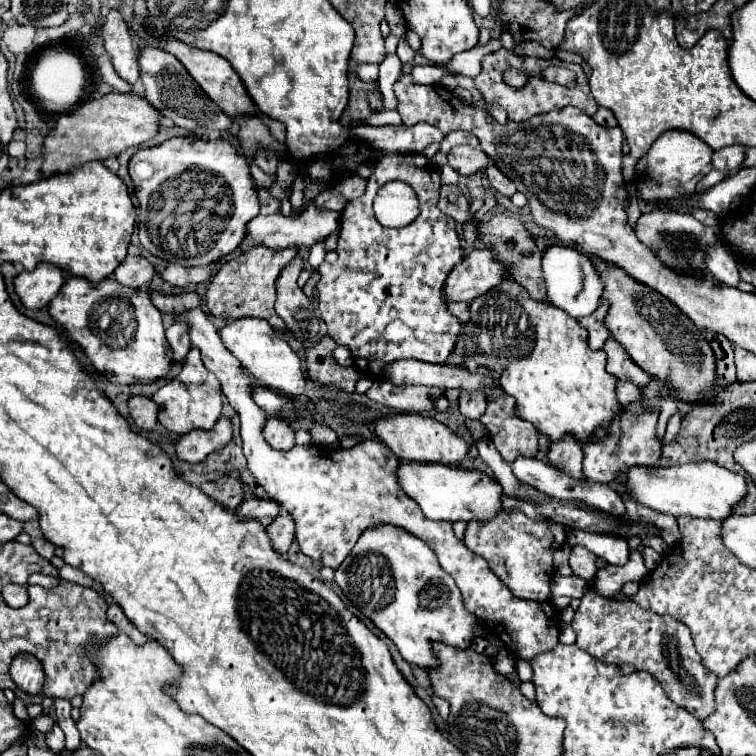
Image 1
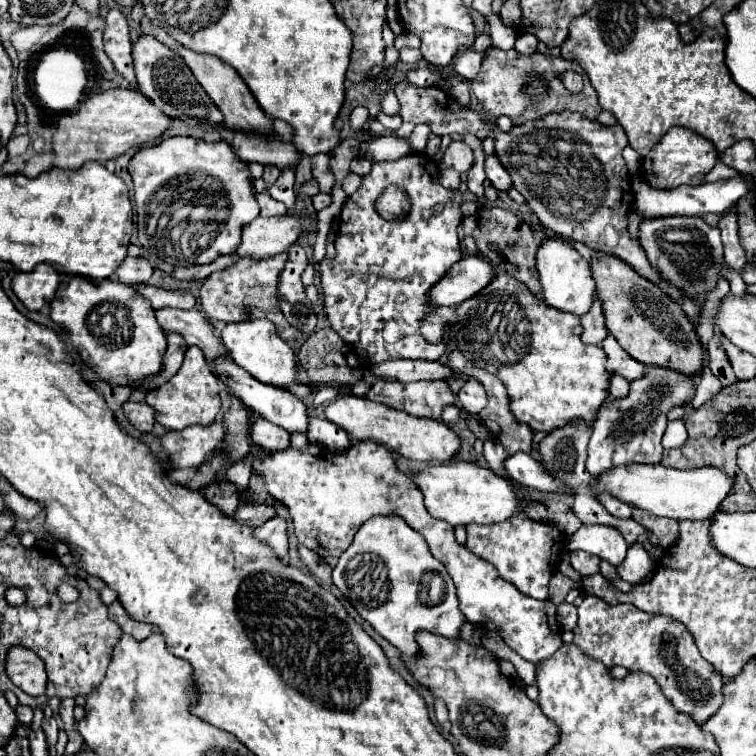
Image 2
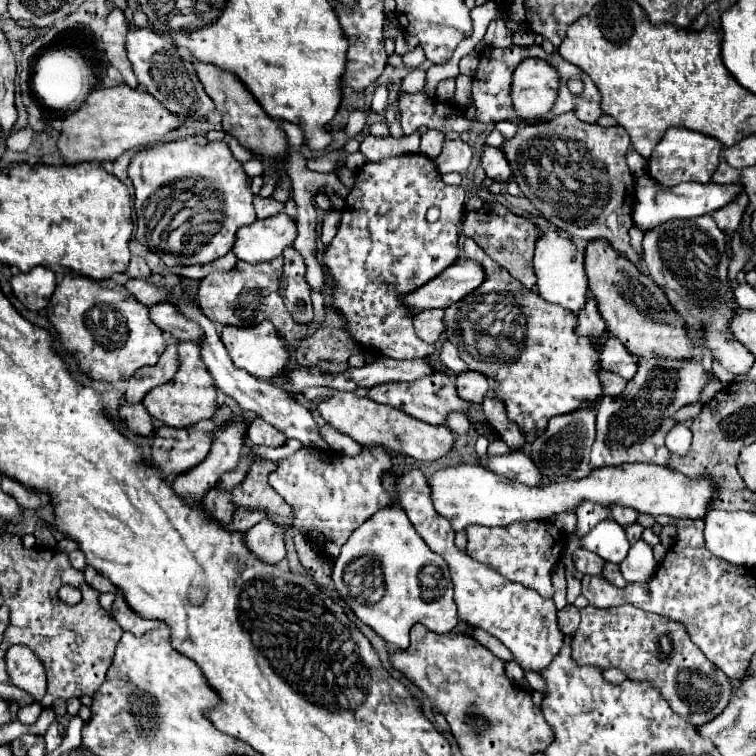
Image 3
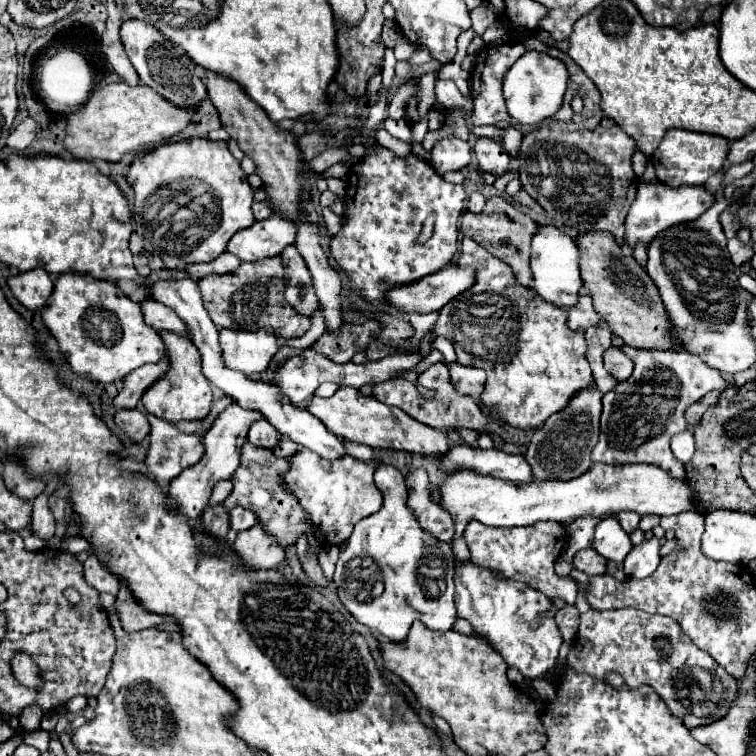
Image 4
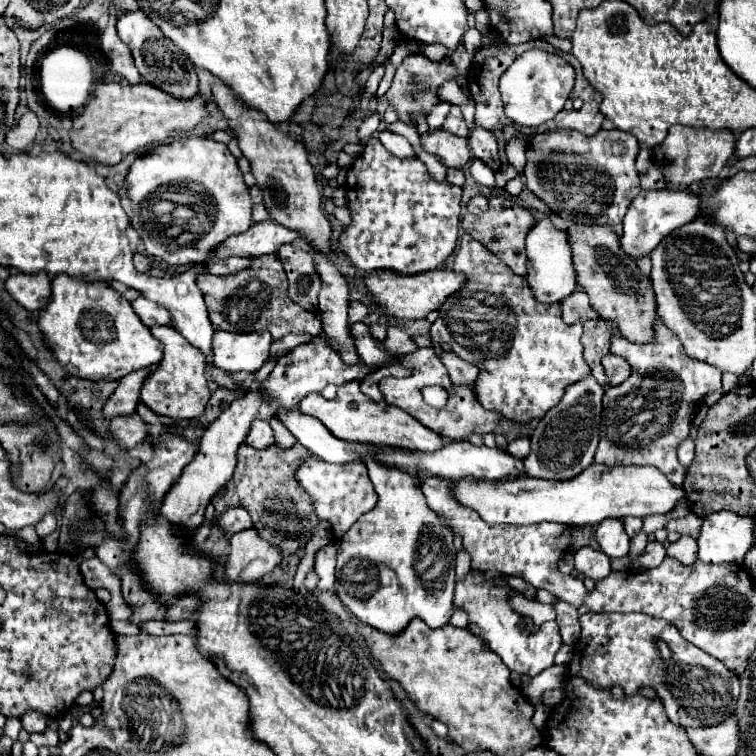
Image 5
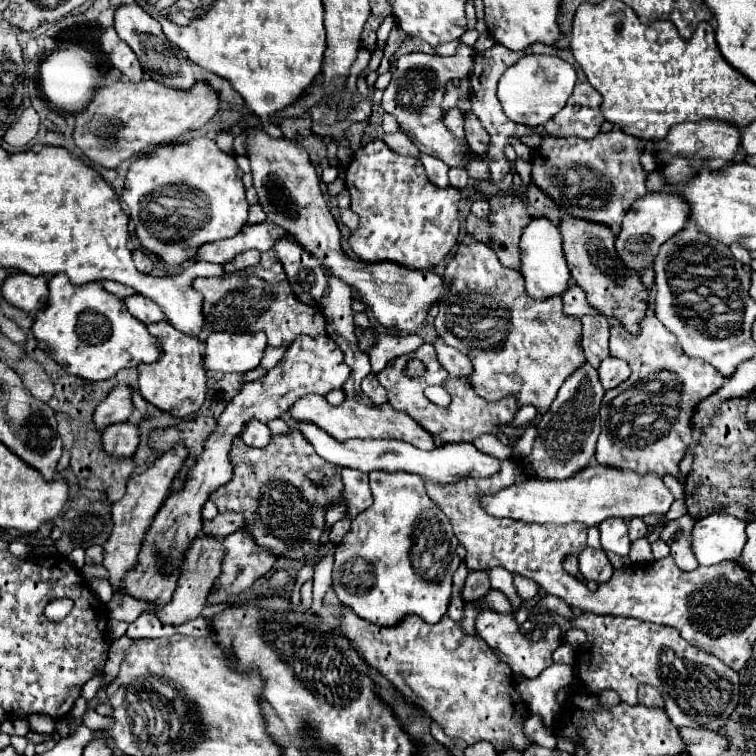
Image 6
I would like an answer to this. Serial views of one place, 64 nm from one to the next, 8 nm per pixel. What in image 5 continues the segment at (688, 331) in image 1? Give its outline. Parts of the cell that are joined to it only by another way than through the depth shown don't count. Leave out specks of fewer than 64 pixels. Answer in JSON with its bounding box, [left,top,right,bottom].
[568,224,656,342]

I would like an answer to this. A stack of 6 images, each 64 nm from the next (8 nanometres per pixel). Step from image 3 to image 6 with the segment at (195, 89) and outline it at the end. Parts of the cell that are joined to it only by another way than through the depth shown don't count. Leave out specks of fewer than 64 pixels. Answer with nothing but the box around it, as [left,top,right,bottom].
[114,4,196,88]

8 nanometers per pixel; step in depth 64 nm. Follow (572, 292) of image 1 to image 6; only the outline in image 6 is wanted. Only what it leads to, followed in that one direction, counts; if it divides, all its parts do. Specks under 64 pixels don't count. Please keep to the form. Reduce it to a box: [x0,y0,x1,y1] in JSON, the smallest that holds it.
[520,218,570,300]

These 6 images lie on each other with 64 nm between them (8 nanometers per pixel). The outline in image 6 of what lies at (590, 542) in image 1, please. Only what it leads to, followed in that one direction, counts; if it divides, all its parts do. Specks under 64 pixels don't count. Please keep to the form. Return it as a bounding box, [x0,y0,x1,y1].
[598,518,630,556]

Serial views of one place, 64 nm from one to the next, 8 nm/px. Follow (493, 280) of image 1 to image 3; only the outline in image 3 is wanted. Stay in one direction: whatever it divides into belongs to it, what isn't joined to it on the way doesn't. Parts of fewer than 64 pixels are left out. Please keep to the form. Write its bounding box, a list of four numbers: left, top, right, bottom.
[404,260,484,312]

